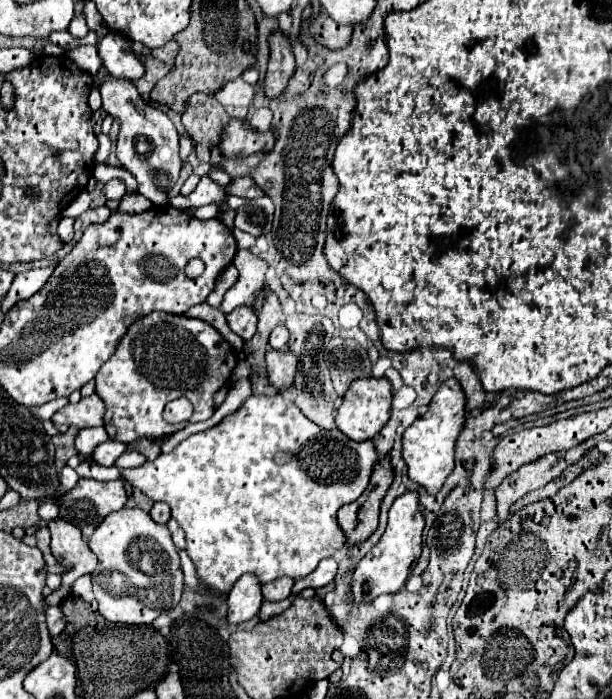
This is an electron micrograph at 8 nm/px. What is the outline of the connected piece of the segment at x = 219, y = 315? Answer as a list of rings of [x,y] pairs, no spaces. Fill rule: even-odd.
[[[203,302],[203,304],[197,304],[197,306],[189,308],[189,310],[185,312],[185,316],[187,316],[187,318],[199,318],[199,320],[205,320],[205,322],[213,324],[213,328],[217,328],[217,330],[221,332],[221,336],[225,336],[225,340],[229,340],[229,344],[233,344],[235,350],[243,350],[245,340],[243,340],[241,336],[237,336],[237,334],[229,328],[227,318],[225,318],[225,314],[223,314],[221,310],[217,310],[217,308],[213,308],[213,306],[209,306],[207,302]]]

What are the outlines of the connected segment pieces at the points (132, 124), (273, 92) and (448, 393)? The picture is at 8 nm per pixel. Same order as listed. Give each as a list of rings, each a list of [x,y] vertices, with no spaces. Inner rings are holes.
[[[111,74],[99,86],[103,96],[103,110],[113,118],[121,120],[121,132],[117,138],[117,158],[125,170],[129,170],[137,180],[137,192],[143,194],[153,206],[169,204],[169,190],[179,178],[181,158],[179,158],[179,134],[173,122],[151,104],[145,104],[139,96],[135,84],[125,78],[115,78]],[[139,108],[139,110],[137,110]]]
[[[273,32],[269,38],[269,44],[271,44],[271,56],[269,56],[269,70],[267,70],[263,88],[267,98],[277,100],[281,98],[289,78],[295,72],[295,60],[293,60],[291,46],[287,42],[287,36],[283,32]]]
[[[457,378],[445,380],[437,394],[433,396],[429,410],[415,420],[405,432],[403,440],[403,460],[407,462],[409,468],[409,478],[429,490],[429,494],[437,494],[447,476],[455,468],[455,442],[465,426],[465,404],[467,396],[459,384]]]

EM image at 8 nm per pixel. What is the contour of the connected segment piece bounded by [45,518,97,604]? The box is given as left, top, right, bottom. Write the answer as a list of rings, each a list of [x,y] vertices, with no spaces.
[[[57,518],[51,520],[47,528],[51,532],[51,552],[57,558],[59,566],[63,568],[63,584],[45,600],[47,604],[61,604],[67,598],[71,584],[83,574],[91,574],[95,570],[97,556],[83,540],[81,528],[73,526],[71,522]]]

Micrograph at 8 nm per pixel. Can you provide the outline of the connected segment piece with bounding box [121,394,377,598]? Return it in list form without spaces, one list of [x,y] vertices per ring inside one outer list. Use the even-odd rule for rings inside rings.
[[[275,394],[275,396],[251,396],[249,400],[245,400],[245,404],[235,414],[223,418],[217,426],[213,426],[205,432],[189,436],[171,454],[161,454],[157,460],[145,462],[139,468],[121,470],[121,480],[127,482],[129,486],[139,488],[151,500],[161,500],[161,502],[169,504],[171,516],[179,522],[179,526],[185,532],[187,554],[191,556],[199,578],[211,588],[209,598],[225,598],[227,592],[233,588],[235,580],[239,580],[239,576],[243,576],[245,572],[255,574],[263,584],[271,582],[275,578],[281,578],[281,576],[289,576],[289,578],[297,580],[297,578],[309,576],[323,558],[333,556],[337,550],[341,550],[347,544],[347,538],[345,538],[343,528],[337,522],[337,510],[345,504],[355,502],[365,492],[365,488],[369,486],[375,462],[377,462],[377,450],[375,450],[375,444],[371,440],[353,442],[341,430],[325,430],[325,428],[317,426],[315,422],[311,422],[309,418],[305,418],[289,398]]]

